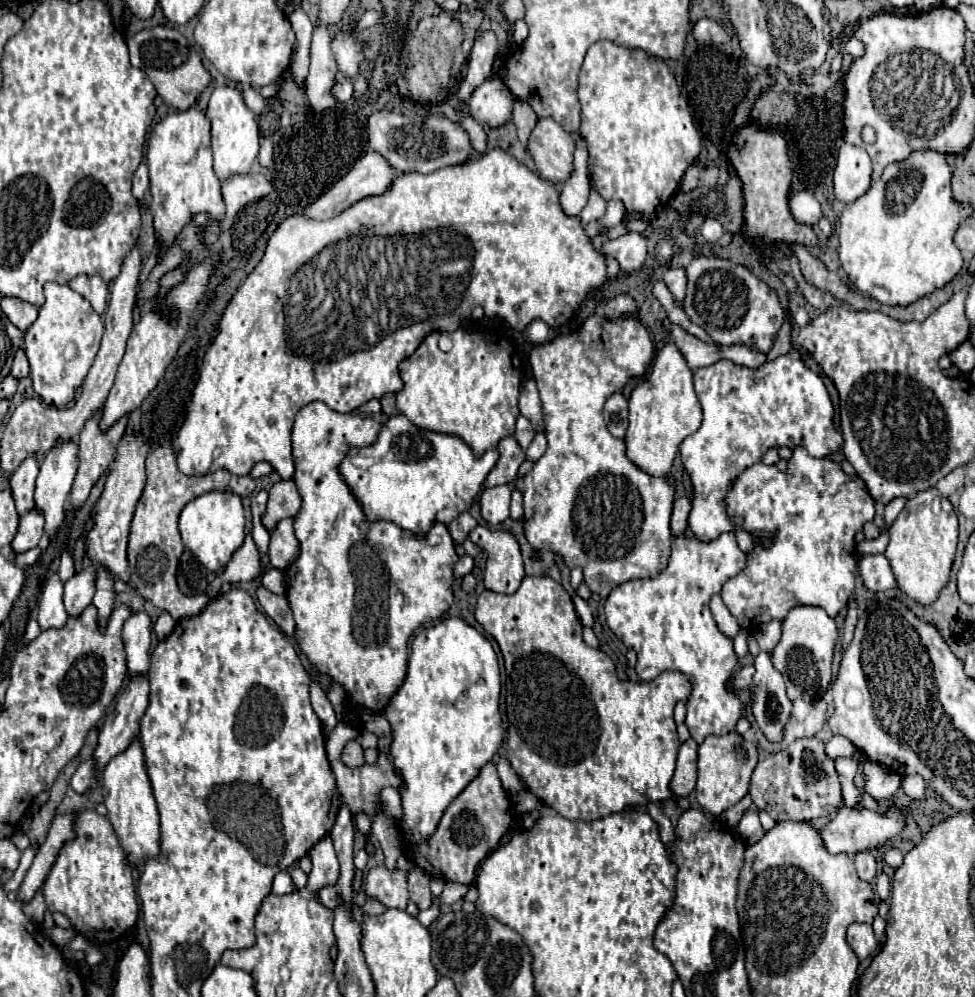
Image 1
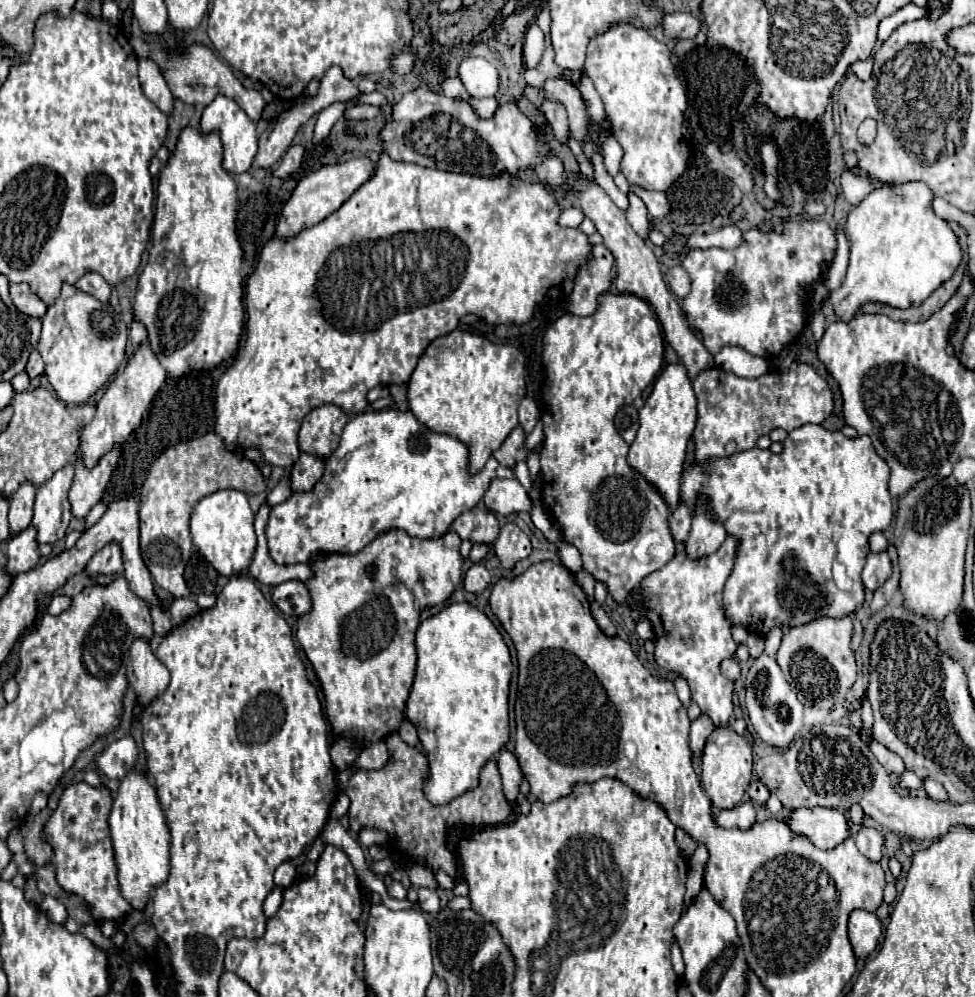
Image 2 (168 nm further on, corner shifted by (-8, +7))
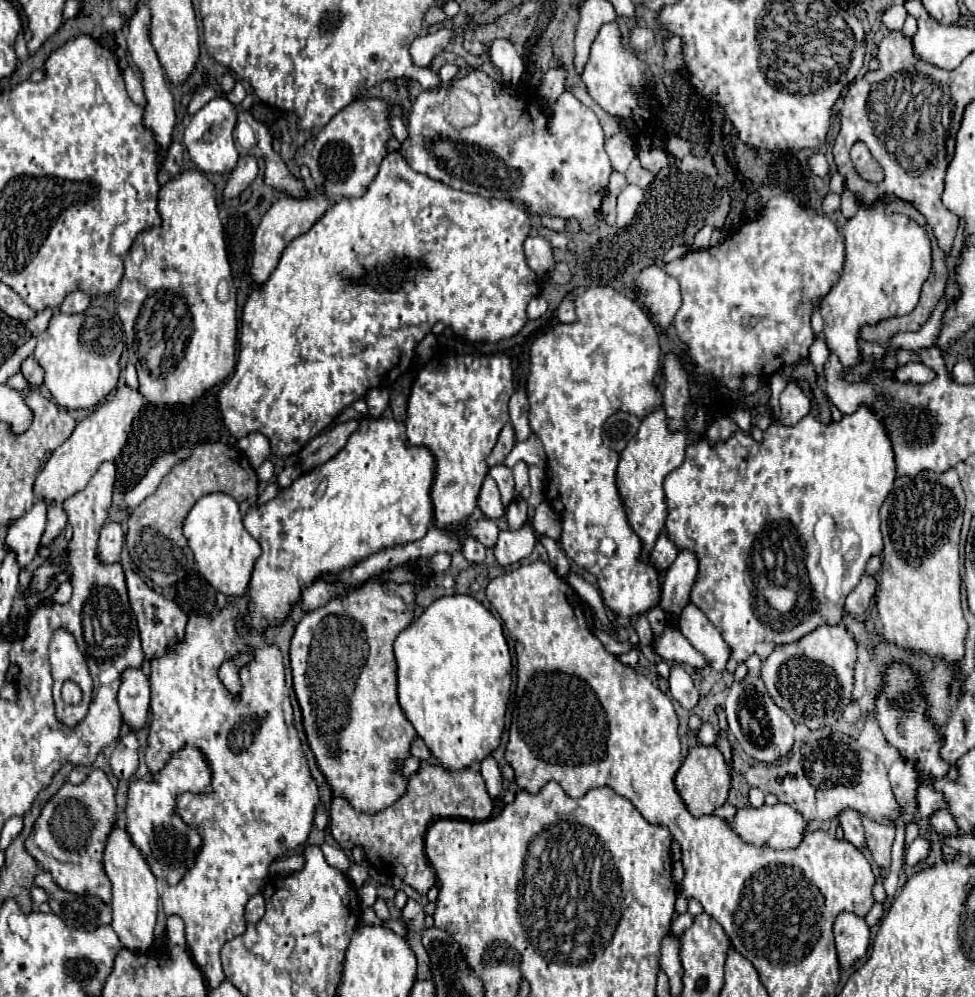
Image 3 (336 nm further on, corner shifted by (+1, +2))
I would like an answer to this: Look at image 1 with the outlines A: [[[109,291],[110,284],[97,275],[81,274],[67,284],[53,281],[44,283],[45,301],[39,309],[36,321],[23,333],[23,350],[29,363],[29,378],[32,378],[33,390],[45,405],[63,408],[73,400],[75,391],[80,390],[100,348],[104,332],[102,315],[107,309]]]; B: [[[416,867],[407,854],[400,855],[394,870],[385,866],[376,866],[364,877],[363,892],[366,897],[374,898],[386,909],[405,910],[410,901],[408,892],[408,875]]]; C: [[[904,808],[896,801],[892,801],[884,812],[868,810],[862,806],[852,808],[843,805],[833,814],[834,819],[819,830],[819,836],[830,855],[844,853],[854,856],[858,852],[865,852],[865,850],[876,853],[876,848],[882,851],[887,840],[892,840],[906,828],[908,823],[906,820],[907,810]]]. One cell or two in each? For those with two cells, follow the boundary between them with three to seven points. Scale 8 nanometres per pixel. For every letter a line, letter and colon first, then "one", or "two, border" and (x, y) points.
A: two, border (67, 285), (81, 295), (101, 316)
B: one
C: one

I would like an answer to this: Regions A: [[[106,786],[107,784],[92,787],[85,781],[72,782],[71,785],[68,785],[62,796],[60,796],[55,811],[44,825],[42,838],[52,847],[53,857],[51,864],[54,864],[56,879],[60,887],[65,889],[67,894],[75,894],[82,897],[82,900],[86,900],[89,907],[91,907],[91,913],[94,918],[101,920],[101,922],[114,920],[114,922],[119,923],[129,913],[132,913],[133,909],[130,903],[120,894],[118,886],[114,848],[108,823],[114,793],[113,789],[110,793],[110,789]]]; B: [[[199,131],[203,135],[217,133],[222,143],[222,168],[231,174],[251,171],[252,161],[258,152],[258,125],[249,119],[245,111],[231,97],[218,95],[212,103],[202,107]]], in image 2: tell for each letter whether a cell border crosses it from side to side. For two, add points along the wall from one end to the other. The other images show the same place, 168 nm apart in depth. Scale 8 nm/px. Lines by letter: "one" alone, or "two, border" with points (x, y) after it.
A: one
B: one

